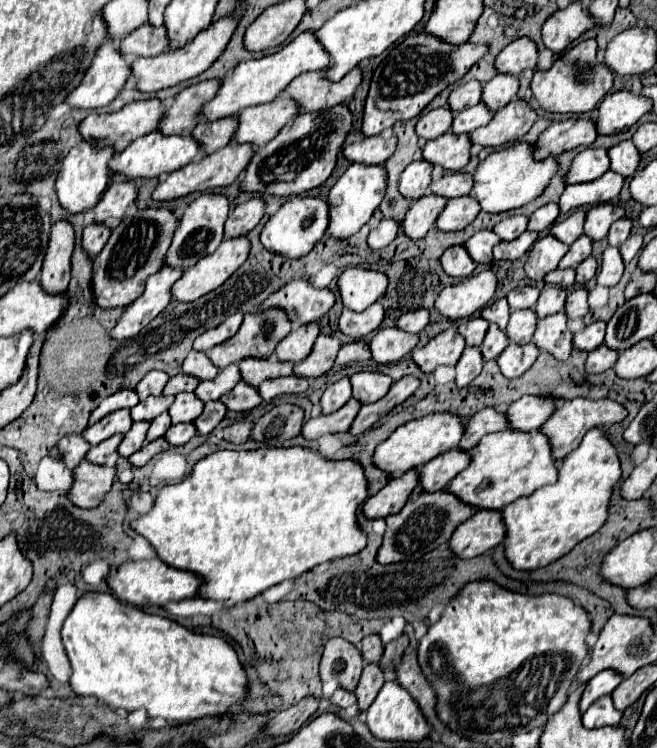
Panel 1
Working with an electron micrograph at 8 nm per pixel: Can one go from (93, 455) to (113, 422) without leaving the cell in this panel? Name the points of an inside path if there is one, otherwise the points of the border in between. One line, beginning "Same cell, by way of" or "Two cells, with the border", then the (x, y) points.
Two cells, with the border (93, 446), (99, 445), (100, 443), (102, 443), (102, 441), (105, 441), (106, 439), (112, 437), (112, 435), (116, 435), (116, 433), (124, 434)

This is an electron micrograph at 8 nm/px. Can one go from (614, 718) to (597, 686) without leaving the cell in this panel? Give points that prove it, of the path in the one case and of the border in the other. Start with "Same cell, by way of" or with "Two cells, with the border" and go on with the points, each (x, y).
Two cells, with the border (582, 714), (584, 714), (588, 710), (588, 707), (590, 707), (590, 705), (592, 705), (594, 701), (599, 700), (600, 697), (611, 695)

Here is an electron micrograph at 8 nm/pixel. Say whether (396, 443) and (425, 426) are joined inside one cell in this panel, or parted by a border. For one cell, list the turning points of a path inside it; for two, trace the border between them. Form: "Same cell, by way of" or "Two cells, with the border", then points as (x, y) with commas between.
Same cell, by way of (410, 439)

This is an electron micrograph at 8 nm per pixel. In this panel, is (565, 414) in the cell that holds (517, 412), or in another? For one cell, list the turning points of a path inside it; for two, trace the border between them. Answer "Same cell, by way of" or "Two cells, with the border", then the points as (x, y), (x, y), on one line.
Two cells, with the border (540, 429), (540, 427), (544, 425), (544, 423), (555, 413), (555, 410), (558, 408), (558, 405)

